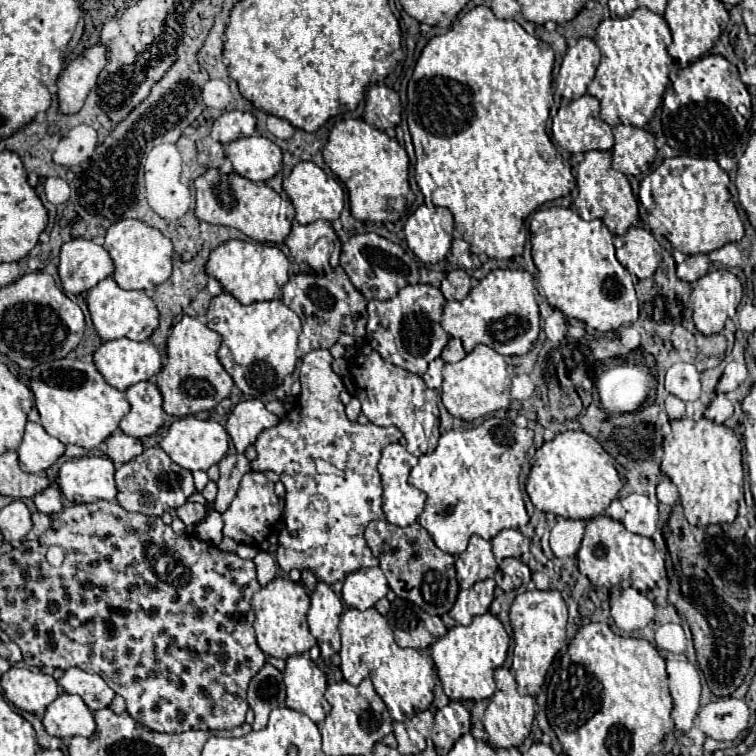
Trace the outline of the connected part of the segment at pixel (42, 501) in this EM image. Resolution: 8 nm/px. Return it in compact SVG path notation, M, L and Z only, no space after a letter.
M48 487L44 491L40 491L34 497L34 507L36 511L44 513L44 515L56 515L62 511L62 493L58 487Z

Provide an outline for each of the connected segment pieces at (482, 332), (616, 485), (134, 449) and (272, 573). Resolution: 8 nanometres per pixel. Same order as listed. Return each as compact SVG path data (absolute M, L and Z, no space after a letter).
M490 271L488 277L484 277L476 287L472 287L466 299L446 303L440 323L448 335L462 341L466 353L470 353L476 345L482 343L500 355L526 355L534 349L540 333L540 313L534 297L534 277L528 271Z
M564 431L536 451L534 467L526 481L526 493L536 509L564 519L592 519L600 515L622 489L612 457L584 431Z
M116 431L106 439L106 455L114 461L116 467L122 467L124 463L132 461L142 451L144 451L144 447L142 447L140 439L124 435L122 431Z
M260 551L260 553L254 557L254 563L256 563L256 569L258 569L258 581L260 581L260 585L262 585L262 587L268 585L268 583L276 577L276 571L278 571L274 559L272 559L266 551Z

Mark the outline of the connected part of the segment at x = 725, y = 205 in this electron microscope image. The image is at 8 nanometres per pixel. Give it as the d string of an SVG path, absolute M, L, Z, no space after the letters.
M672 157L664 159L664 163L652 175L640 182L638 199L648 213L650 231L667 251L671 252L672 247L682 251L684 255L698 255L720 249L726 243L736 243L744 237L744 227L728 191L728 185L728 173L716 161L700 157Z

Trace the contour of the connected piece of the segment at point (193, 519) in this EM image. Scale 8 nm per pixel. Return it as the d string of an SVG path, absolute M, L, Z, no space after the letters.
M184 503L182 507L176 509L176 513L190 527L190 525L204 519L204 505L200 505L200 503Z

